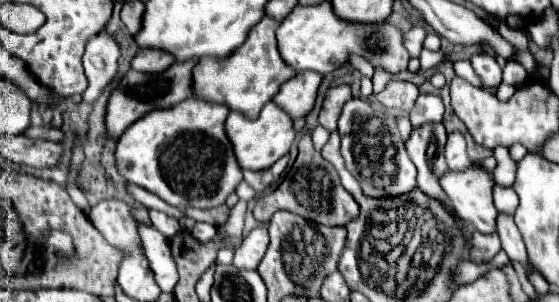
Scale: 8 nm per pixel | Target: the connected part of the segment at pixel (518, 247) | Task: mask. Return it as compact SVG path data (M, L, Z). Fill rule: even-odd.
M499 213L497 215L497 233L501 237L503 249L507 251L509 259L527 263L525 245L523 245L523 239L519 235L519 229L517 229L517 225L513 221L513 215L509 215L509 213Z

